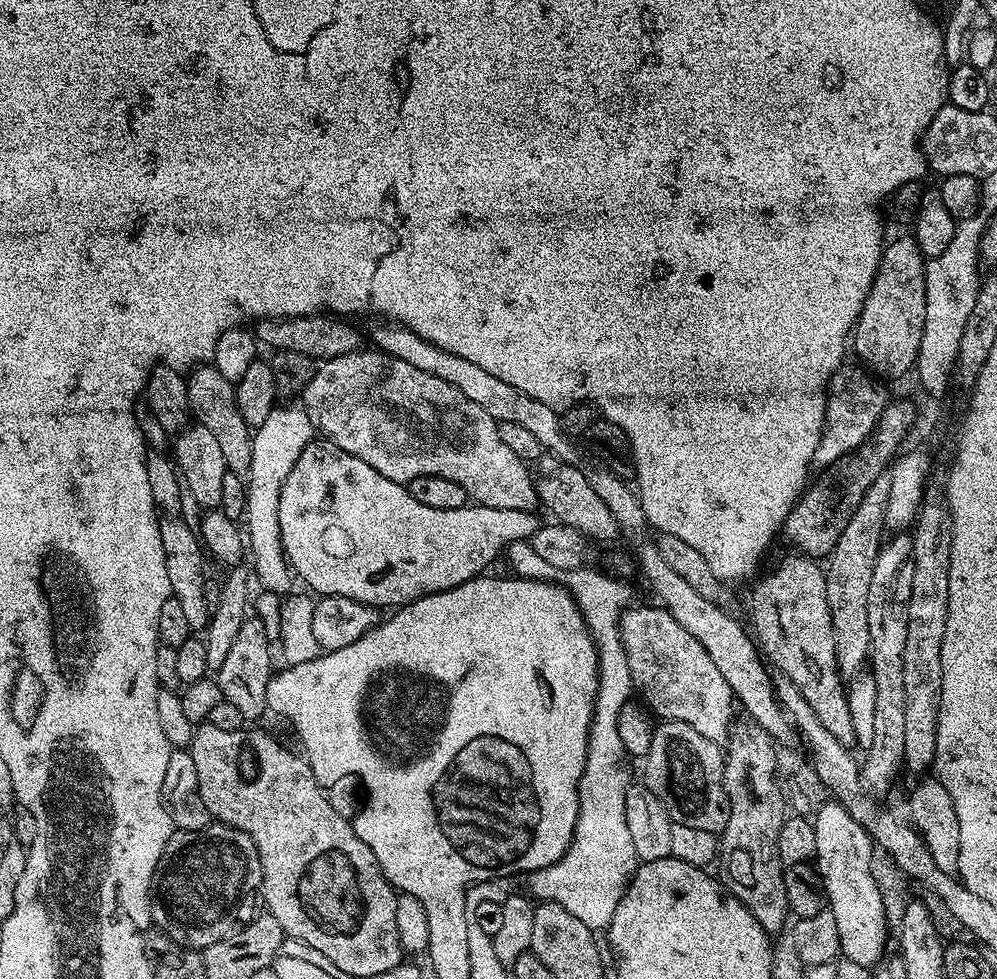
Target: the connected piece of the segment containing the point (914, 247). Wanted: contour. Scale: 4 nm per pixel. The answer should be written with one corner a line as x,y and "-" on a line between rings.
910,234
891,239
881,252
870,294
852,335
853,350
875,375
898,378
910,372
916,363
926,314
926,264
927,259

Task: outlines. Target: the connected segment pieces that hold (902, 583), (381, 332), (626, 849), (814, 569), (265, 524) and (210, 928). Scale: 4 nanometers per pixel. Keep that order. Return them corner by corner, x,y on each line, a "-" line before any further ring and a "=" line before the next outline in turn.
896,534
896,536
887,541
881,547
878,558
874,562
874,570
870,574
870,590
866,594
866,619
870,622
870,642
868,643
868,660
870,661
870,668
872,664
872,672
870,672
870,678
874,682
876,687
876,705
874,706
874,734
871,740
867,741
866,748
868,753
865,754
864,760
862,756
862,763
860,764
860,781
864,783
866,791
872,793
877,798
883,798
888,791
892,788
892,779
895,778
899,772
902,772
902,765
904,762
904,747
906,746
905,735
906,735
906,690
902,686
902,654
906,651
906,622
908,621
908,603
910,602
910,590
914,586
914,562
912,561
912,538
908,534
=
376,323
380,324
373,326
370,340
371,343
372,340
376,343
373,345
377,349
398,360
410,363
418,370
434,374
435,377
450,382
450,386
462,390
462,394
466,394
466,398
470,398
470,402
478,402
478,406
482,406
482,410
486,410
486,414
490,414
490,418
494,418
497,422
514,422
516,425
530,430
530,434
534,434
534,438
538,438
545,453
553,452
560,462
575,461
572,460
576,456
576,448
572,445
575,443
562,430
557,409
548,408
546,402
538,402
538,398
530,398
528,392
514,390
514,386
506,386
506,382
502,382
502,378
494,378
494,374
486,374
486,370
474,366
474,362
466,362
466,358
458,358
458,354
450,354
446,350
426,342
403,324
=
604,644
604,657
602,658
602,646
596,646
596,657
600,660
600,685
598,686
598,703
596,711
592,714
592,734
590,737
590,751
586,758
586,766
584,767
584,779
582,781
582,803
578,806
578,822
574,826
573,842
566,850
566,854
558,862
554,862
550,866
544,868
544,872
552,872
552,880
556,880
556,896
560,896
560,904
570,910
570,914
574,914
574,918
582,918
586,922
586,926
593,930
604,930
608,927
609,920
614,918
614,910
618,910
618,900
624,896
625,890
628,889
629,882
638,867
636,851
634,850
634,842
630,838
630,826
626,825
626,796
628,793
629,783
624,780
628,772
626,769
620,769
620,763
626,760
626,753
623,748
622,738
617,734
619,732
619,715
622,713
624,704
629,703
633,699
634,689
632,687
632,679
626,678
630,676
630,662
620,662
620,664
612,664
612,658
608,654
608,644
=
791,555
773,570
772,576
764,576
757,582
752,592
751,627
767,663
799,690
814,714
818,714
818,722
838,742
852,746
857,743
852,705
840,669
836,667
834,626
826,602
824,568
816,565
819,563
815,559
=
284,406
277,407
275,409
274,415
270,418
266,418
266,422
262,422
260,428
255,429
254,435
252,437
252,471
247,477
247,496
248,496
248,505
246,513
246,523
248,522
248,528
246,524
246,548
250,553
250,560
252,556
251,567
254,569
254,576
260,579
260,584
268,592
282,592
281,594
287,593
292,587
292,580
294,581
294,573
289,565
287,556
284,555
284,547
282,546
282,534
280,533
280,523
278,522
278,502
280,501
280,487
286,482
286,478
290,478
290,470
294,470
294,462
298,462
298,458
302,454
305,444
313,443
314,436
314,425
312,419
308,417
303,409
303,407
296,406
296,408
284,409
=
173,831
166,842
166,850
156,867
156,876
152,880
152,924
164,932
174,942
185,948
203,950
218,942
237,927
236,900
244,896
244,879
248,876
248,896
259,901
264,886
262,862
258,850
245,847
236,840
224,836
220,841
211,840
208,834
201,832

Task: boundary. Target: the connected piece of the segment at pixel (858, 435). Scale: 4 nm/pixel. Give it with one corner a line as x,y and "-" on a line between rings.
845,362
832,375
832,380
828,384
824,433
818,442
815,458
817,465
835,466
845,458
851,457
867,442
872,431
876,429
876,423
882,418
886,395
884,396
883,390
875,384
876,380
863,367
860,368
855,368
851,362

